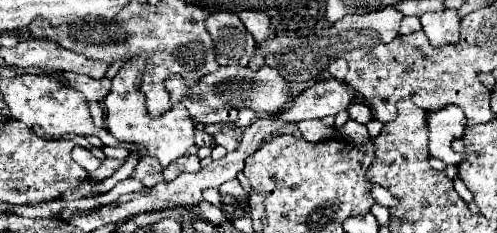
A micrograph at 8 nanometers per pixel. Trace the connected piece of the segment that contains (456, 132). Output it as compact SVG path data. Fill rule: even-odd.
M450 105L442 111L428 113L428 127L430 127L430 155L444 161L446 165L458 167L462 163L462 155L454 153L452 141L462 139L466 129L466 115L460 107Z

